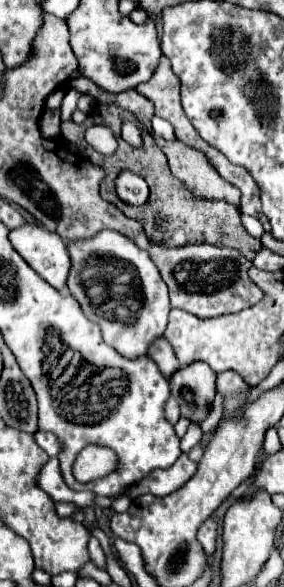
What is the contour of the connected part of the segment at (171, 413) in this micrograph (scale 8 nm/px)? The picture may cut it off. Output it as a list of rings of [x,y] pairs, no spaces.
[[[169,398],[167,404],[165,404],[165,418],[167,418],[167,422],[171,422],[173,426],[175,426],[177,420],[181,418],[181,414],[179,414],[179,406],[175,404],[173,398]]]

